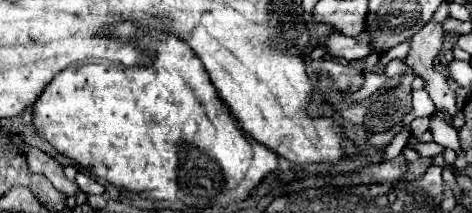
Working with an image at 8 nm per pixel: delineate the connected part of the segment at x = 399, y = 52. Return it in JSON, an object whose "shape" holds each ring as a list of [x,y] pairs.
{"shape":[[[411,38],[404,41],[404,43],[398,44],[396,47],[389,49],[387,53],[379,57],[379,62],[376,66],[378,72],[383,71],[387,64],[394,59],[404,59],[408,55],[410,50]]]}

